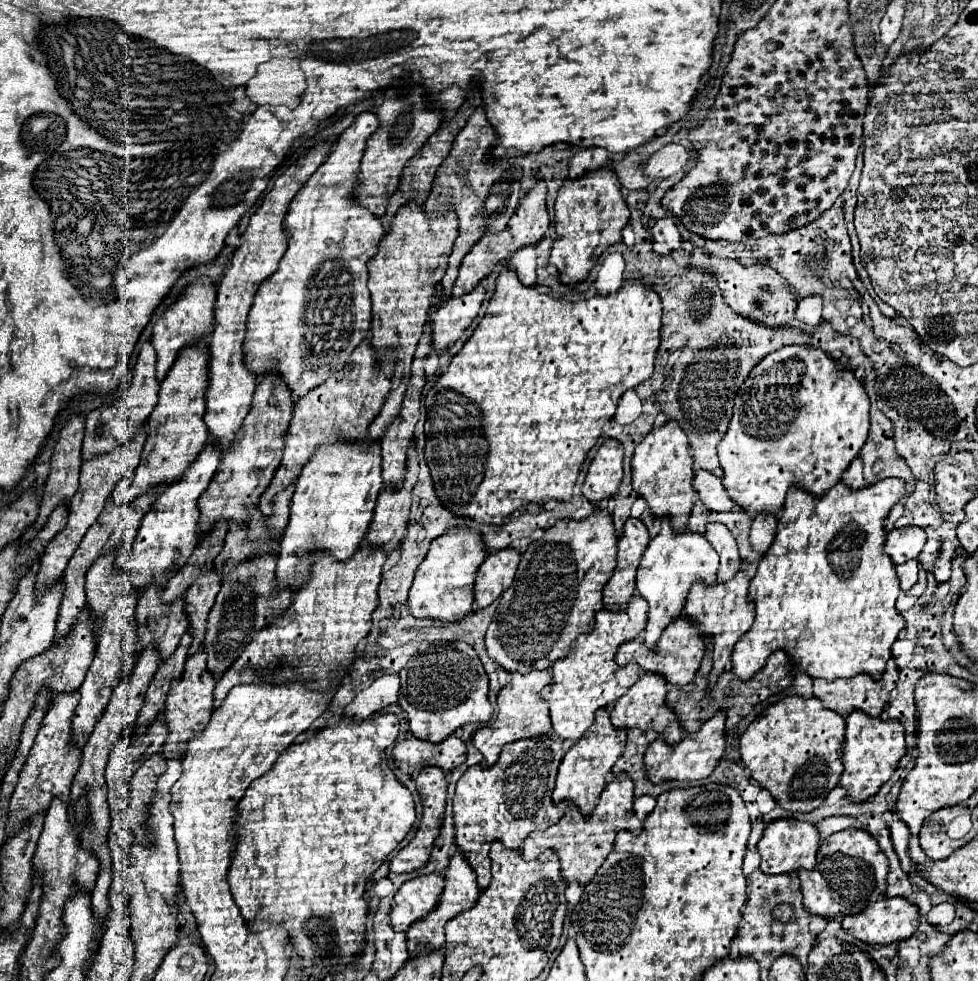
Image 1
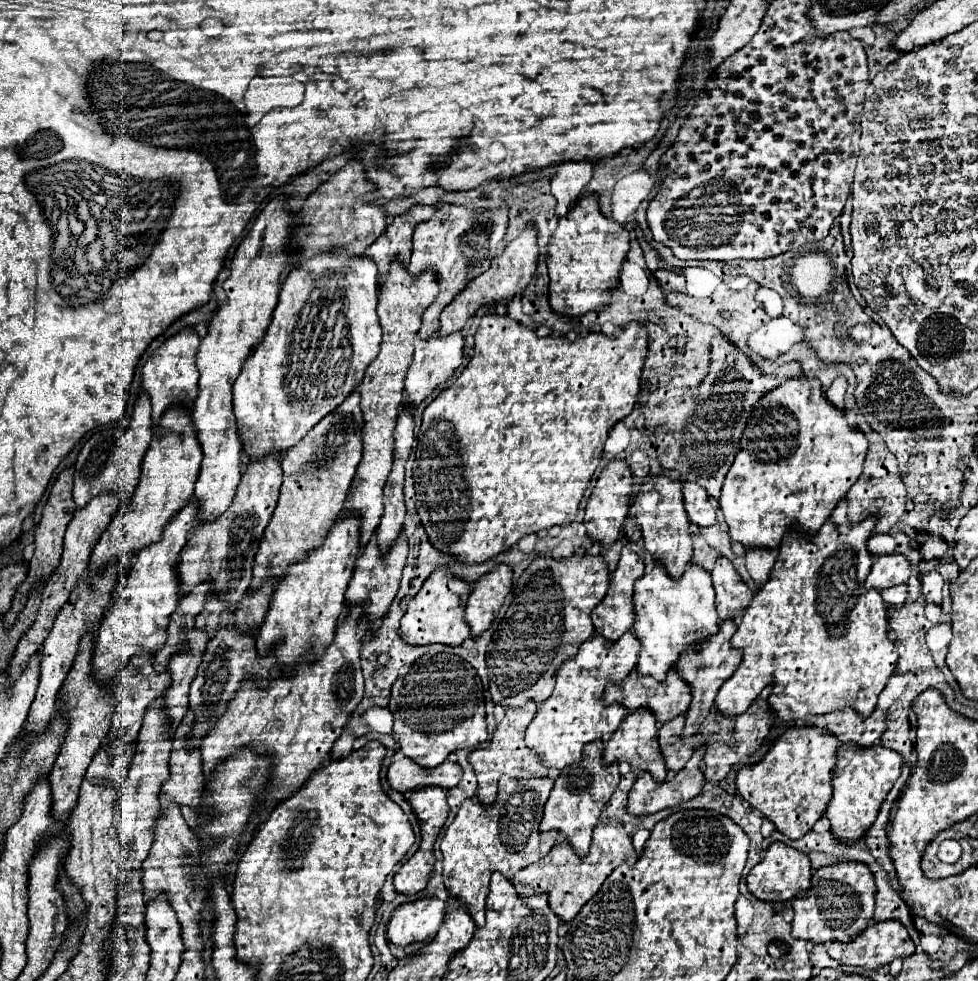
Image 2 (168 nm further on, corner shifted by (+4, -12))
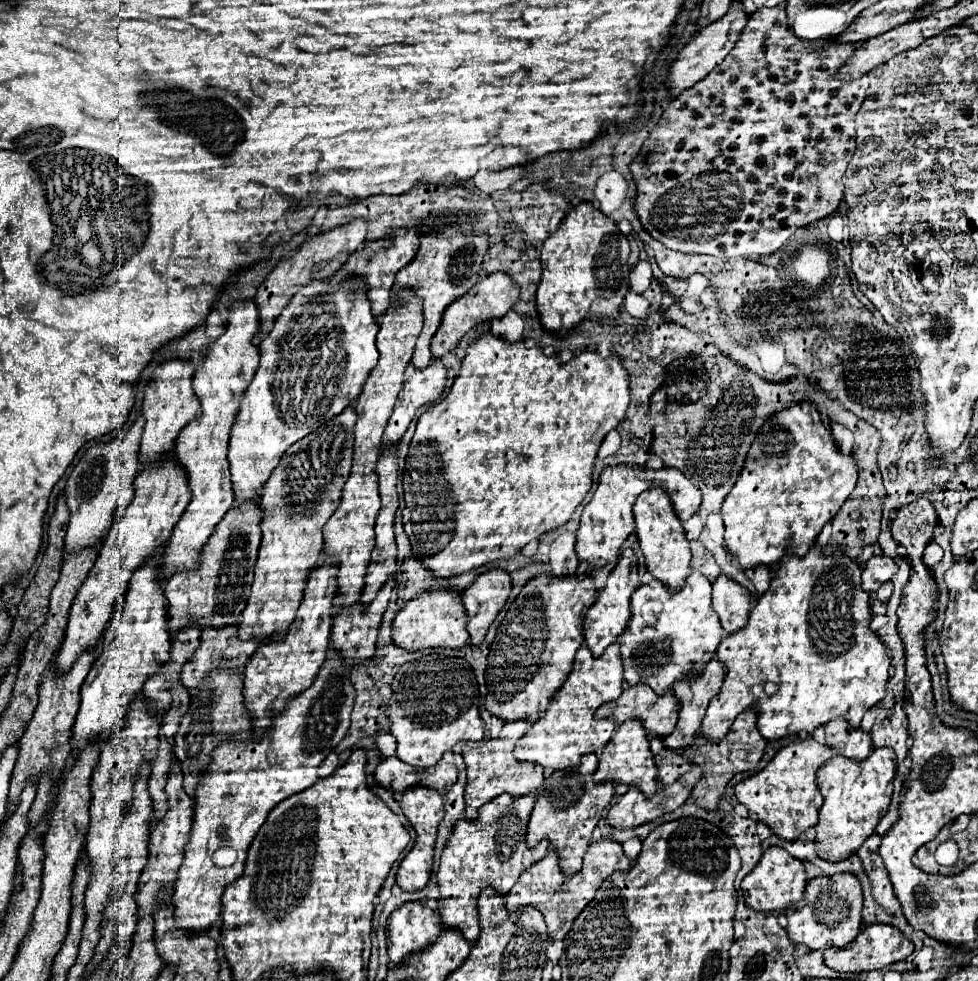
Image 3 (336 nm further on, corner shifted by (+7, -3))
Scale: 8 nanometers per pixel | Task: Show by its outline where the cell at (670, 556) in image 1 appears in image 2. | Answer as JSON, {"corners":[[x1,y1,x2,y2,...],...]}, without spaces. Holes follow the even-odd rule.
{"corners":[[656,563,656,569,634,585,634,609,636,621,632,629,640,641,636,673,640,677,650,675,656,681,664,681,668,671,676,667,680,655,710,635,716,635,720,625,714,607,712,579,698,565,690,565,690,569,686,569,686,573,676,581,666,575,666,569,660,563]]}

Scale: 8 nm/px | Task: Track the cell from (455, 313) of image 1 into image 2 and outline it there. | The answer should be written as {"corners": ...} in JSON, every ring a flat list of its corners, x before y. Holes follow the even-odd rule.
{"corners":[[454,333,454,335,446,335,446,337,440,337,440,335,434,335,432,339,426,339,426,341,416,341,416,349,414,349,414,359,410,363,410,369,408,369,408,377,406,377,406,387,404,387,404,399,402,399,402,405,406,409,414,409,418,407,418,403,422,403,438,385,446,383,454,371,460,367,462,363,462,347,464,347,464,339,460,333]]}

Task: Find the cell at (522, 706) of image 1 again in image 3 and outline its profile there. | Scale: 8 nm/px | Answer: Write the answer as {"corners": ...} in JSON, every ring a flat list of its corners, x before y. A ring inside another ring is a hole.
{"corners":[[519,720,519,722,505,722,501,728,501,736,499,738,491,738,485,742,485,746,481,748,467,748,463,752,465,764,467,764,467,788,465,788,465,816,467,818,475,818,477,810,493,800,495,796,509,792,513,796,523,796,529,792,535,792,545,776,543,776,543,768,529,764,529,762,519,762,513,756,513,748,516,746,517,738,523,736,527,730,531,728,529,720]]}

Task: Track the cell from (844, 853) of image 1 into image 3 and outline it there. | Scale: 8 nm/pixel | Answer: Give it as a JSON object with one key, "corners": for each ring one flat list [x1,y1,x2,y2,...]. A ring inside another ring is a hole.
{"corners":[[853,874,819,876,805,886,805,906,799,910,787,910,787,934,793,944,805,944,809,950,837,946,845,948,861,932,863,918,863,892]]}

